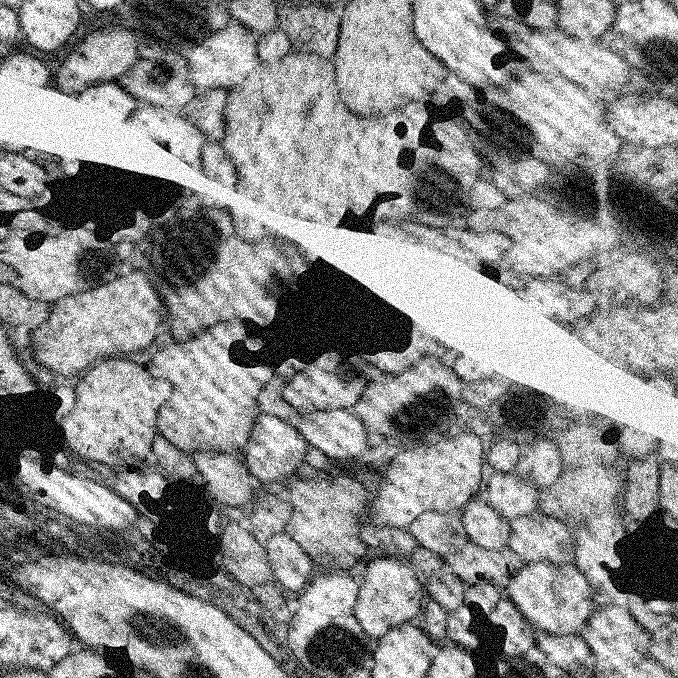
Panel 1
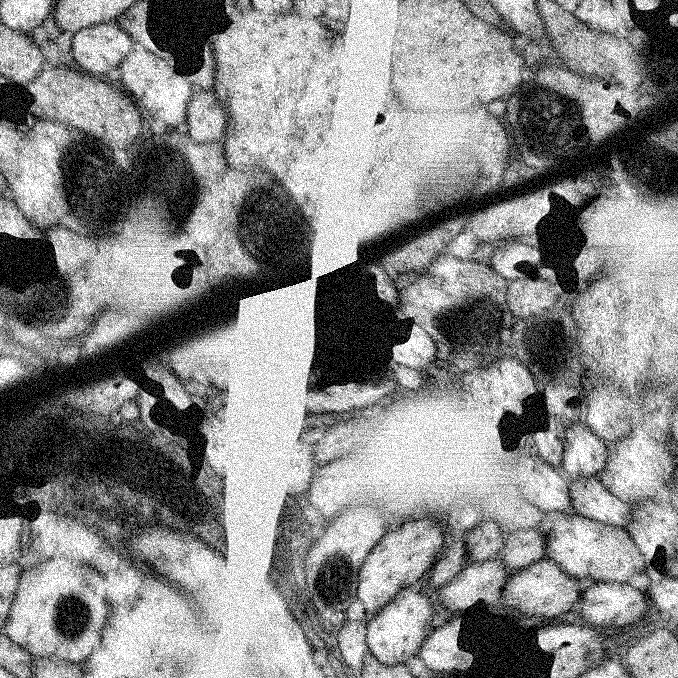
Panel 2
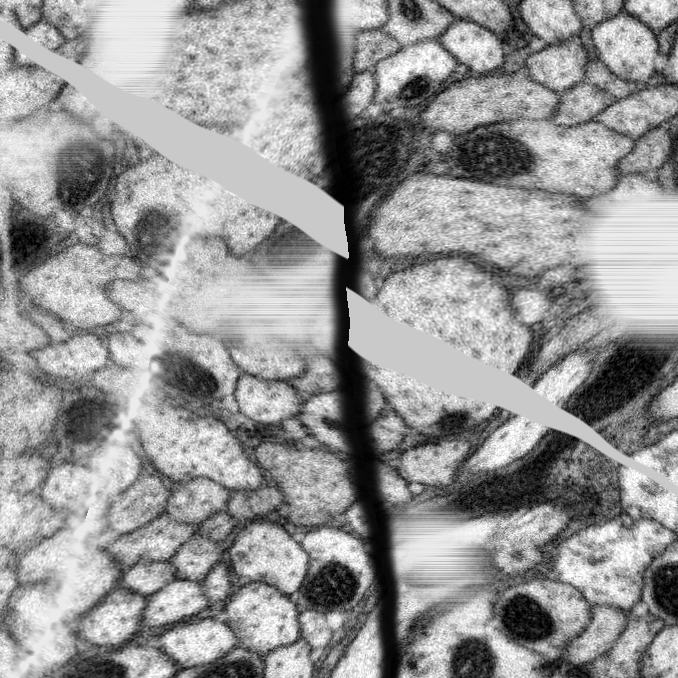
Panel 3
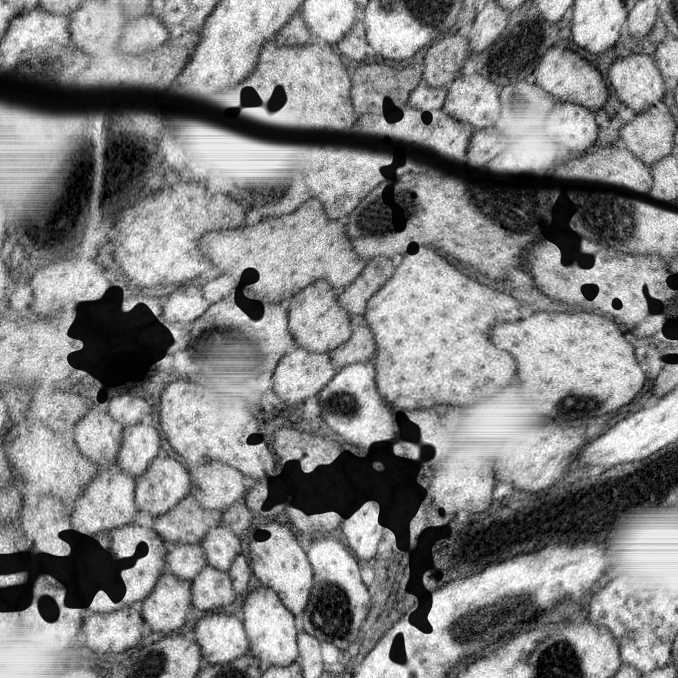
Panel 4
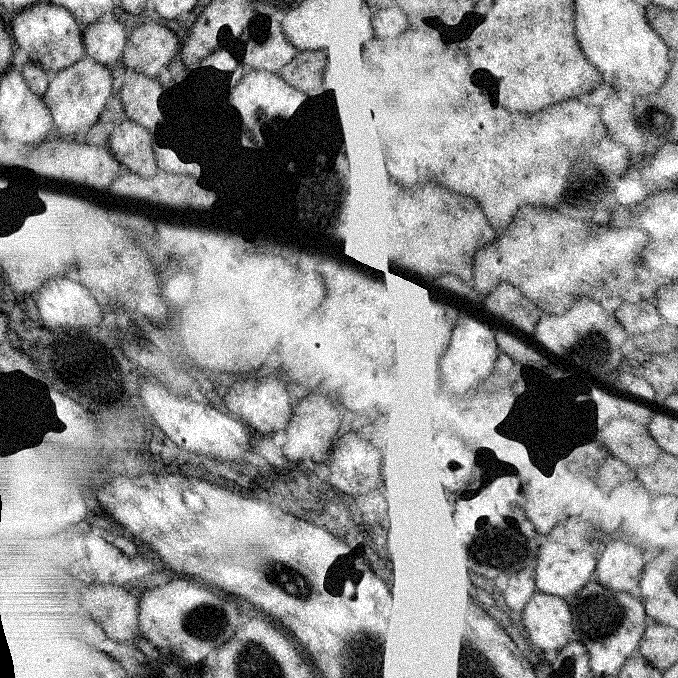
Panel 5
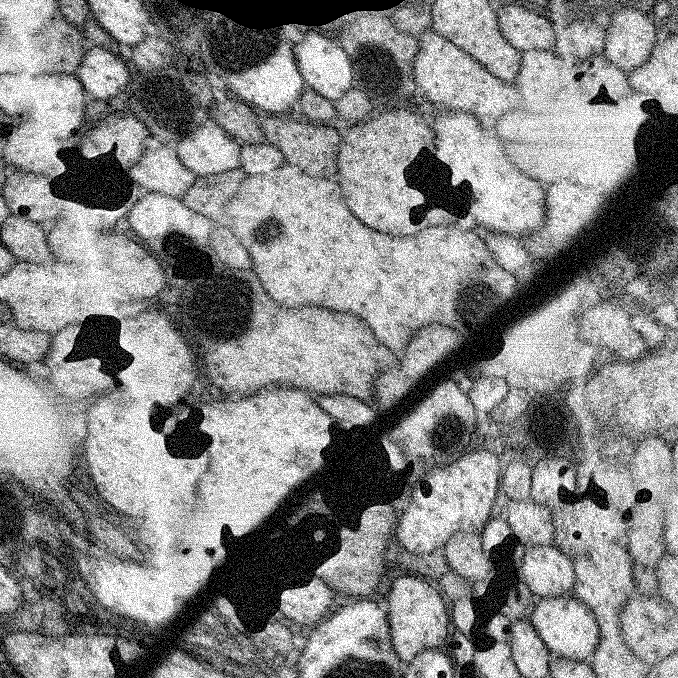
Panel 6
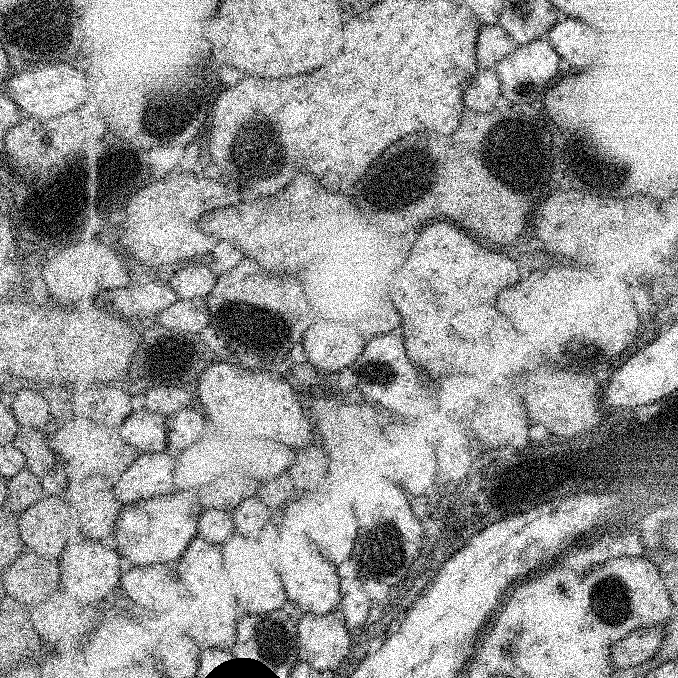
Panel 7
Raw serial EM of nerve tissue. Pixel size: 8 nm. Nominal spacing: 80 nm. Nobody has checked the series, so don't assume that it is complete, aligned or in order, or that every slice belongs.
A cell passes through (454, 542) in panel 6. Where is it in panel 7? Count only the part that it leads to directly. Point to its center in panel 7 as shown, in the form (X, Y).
(265, 460)

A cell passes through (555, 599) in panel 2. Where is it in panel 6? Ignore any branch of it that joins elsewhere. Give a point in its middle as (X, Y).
(527, 654)

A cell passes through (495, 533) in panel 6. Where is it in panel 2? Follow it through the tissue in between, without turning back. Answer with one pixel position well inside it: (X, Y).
(542, 486)

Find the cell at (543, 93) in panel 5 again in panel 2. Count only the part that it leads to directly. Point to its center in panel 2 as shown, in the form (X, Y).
(441, 56)

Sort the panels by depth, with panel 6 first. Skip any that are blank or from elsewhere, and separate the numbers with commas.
6, 5, 1, 3, 4, 7, 2

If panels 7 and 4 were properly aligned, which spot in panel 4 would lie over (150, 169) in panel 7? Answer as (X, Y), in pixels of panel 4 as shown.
(164, 171)

